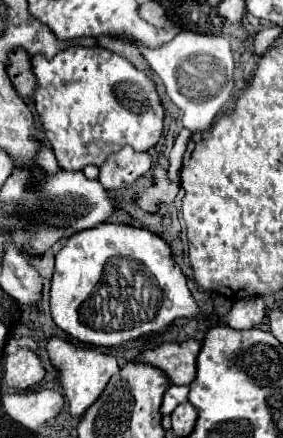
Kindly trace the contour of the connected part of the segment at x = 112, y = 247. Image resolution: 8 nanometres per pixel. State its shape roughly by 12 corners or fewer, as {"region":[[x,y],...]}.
{"region":[[104,222],[56,254],[54,322],[118,346],[202,308],[170,246]]}

